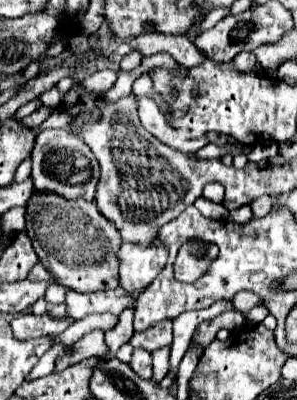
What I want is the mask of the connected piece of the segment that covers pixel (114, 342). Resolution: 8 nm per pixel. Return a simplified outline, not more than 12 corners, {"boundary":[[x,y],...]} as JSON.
{"boundary":[[134,309],[120,313],[114,329],[106,331],[108,353],[114,359],[116,351],[134,335]]}

